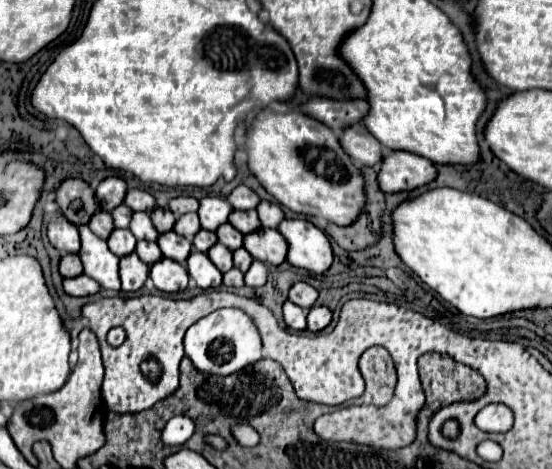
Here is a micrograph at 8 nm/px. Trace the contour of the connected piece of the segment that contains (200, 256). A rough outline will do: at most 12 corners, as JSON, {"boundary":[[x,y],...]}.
{"boundary":[[191,251],[187,273],[201,289],[221,285],[221,271],[205,253]]}

